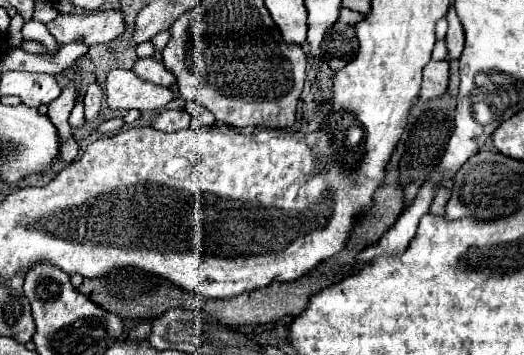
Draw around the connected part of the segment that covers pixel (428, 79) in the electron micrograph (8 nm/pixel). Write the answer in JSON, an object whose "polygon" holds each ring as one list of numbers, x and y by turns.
{"polygon":[[429,61,423,69,423,89,421,99,431,101,445,95,449,85,449,63,447,61]]}

